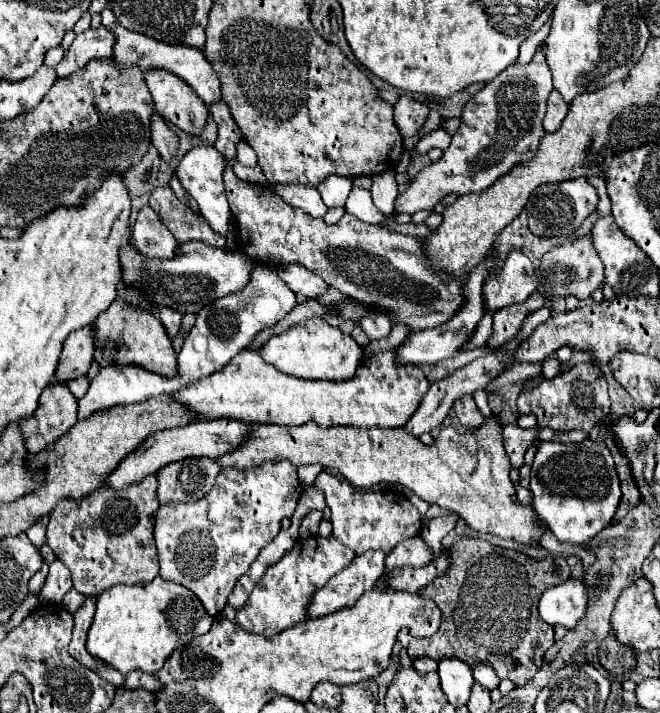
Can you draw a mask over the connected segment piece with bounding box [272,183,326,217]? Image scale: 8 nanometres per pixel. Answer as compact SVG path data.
M274 183L274 193L278 193L288 205L298 207L302 211L306 211L312 217L324 217L326 213L326 205L322 203L322 199L318 197L318 189L314 187L306 187L306 185L290 185L286 189L278 187L280 183Z

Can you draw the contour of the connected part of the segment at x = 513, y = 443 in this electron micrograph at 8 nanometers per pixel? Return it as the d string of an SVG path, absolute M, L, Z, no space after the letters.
M506 425L504 427L504 449L510 457L510 463L514 467L524 465L524 453L530 445L536 443L538 429L520 429L518 425Z

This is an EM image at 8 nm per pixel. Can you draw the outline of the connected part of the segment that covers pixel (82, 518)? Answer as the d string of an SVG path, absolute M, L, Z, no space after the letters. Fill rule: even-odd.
M148 475L144 481L134 483L122 491L106 491L106 487L98 487L80 503L62 501L56 505L56 509L50 513L46 537L56 557L70 569L76 591L80 591L86 597L98 597L112 585L150 583L158 575L160 565L154 545L154 519L160 503L156 497L156 485L156 475Z

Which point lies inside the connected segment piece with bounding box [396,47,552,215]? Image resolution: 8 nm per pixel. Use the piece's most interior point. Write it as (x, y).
(505, 117)

